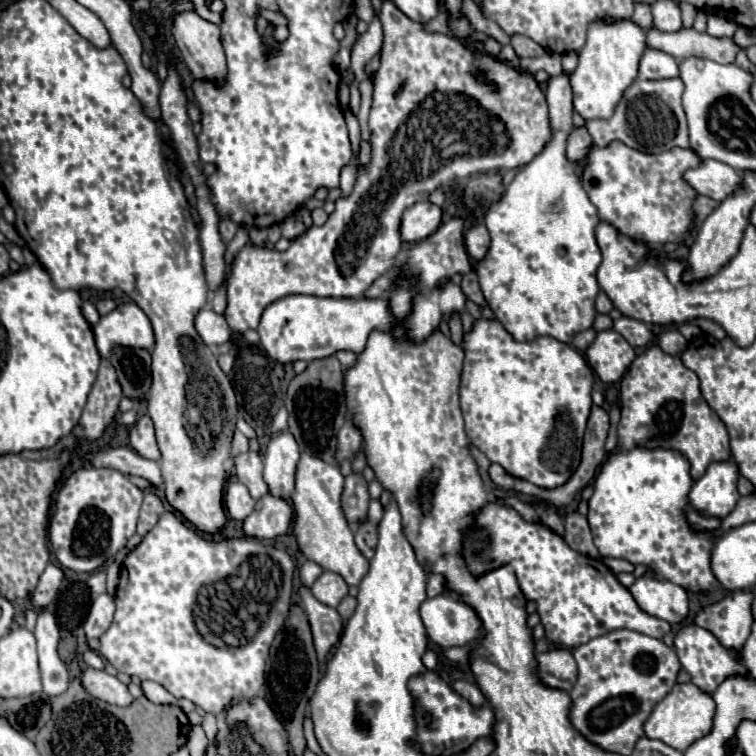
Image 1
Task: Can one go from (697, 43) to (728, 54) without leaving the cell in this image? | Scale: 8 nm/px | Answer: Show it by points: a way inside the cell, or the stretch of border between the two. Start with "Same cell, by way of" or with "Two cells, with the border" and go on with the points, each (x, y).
Same cell, by way of (724, 46)

